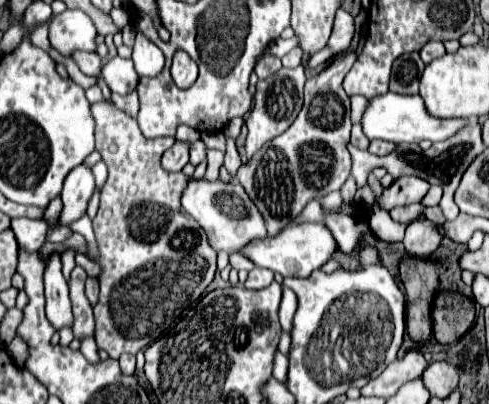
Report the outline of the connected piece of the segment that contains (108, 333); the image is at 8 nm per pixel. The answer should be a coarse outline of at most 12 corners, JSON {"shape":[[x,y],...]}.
{"shape":[[113,104],[91,106],[109,168],[95,340],[159,340],[215,278],[217,252]]}

